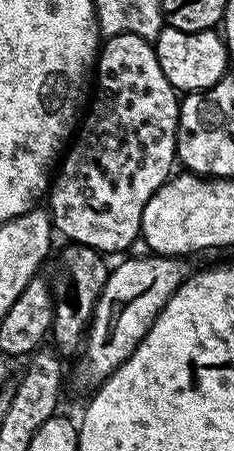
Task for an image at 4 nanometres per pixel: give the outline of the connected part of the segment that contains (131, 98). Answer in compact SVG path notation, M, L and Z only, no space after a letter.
M136 34L105 37L96 61L97 76L98 89L95 92L93 89L88 104L90 113L87 116L85 113L72 143L65 149L48 189L48 211L59 237L67 236L65 239L71 244L83 244L97 252L111 254L132 247L134 240L136 244L148 198L152 198L175 171L180 96L168 78L164 78L153 43Z

